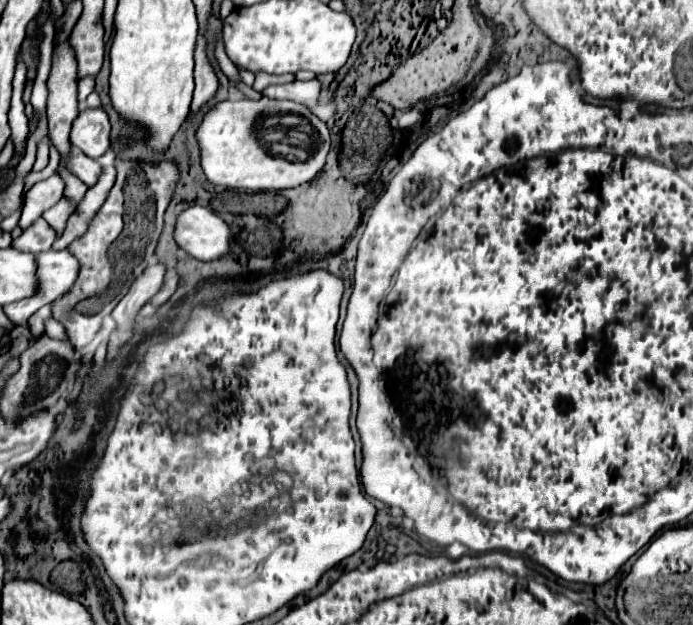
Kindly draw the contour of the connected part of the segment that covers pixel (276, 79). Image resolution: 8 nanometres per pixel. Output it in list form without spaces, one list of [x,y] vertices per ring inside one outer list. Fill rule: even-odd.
[[[257,72],[255,73],[255,82],[252,88],[255,91],[261,92],[269,85],[285,84],[292,82],[293,80],[295,80],[293,74],[270,75],[264,72]]]

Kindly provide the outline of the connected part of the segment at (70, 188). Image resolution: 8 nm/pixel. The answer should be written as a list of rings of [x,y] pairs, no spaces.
[[[59,167],[59,173],[65,175],[65,183],[67,183],[67,187],[65,187],[65,195],[71,197],[71,201],[73,201],[75,205],[79,205],[79,201],[83,199],[85,191],[87,191],[89,187],[87,187],[83,181],[79,181],[75,175],[71,175],[67,169],[63,169],[63,167]]]

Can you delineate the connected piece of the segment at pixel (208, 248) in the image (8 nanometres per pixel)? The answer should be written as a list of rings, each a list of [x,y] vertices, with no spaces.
[[[191,205],[179,213],[173,237],[177,245],[191,257],[213,261],[229,253],[229,241],[233,235],[225,221],[219,219],[211,209]]]

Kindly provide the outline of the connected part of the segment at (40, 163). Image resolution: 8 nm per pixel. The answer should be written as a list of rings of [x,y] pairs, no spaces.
[[[39,141],[37,143],[37,155],[35,155],[35,163],[33,163],[33,171],[41,171],[45,169],[49,163],[49,147],[47,147],[47,141]]]

